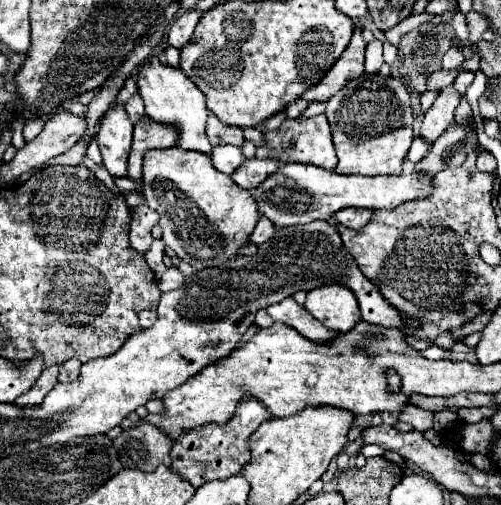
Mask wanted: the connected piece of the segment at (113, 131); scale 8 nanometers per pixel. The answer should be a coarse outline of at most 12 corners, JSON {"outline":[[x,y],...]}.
{"outline":[[123,105],[101,119],[97,143],[111,177],[127,177],[133,125]]}

